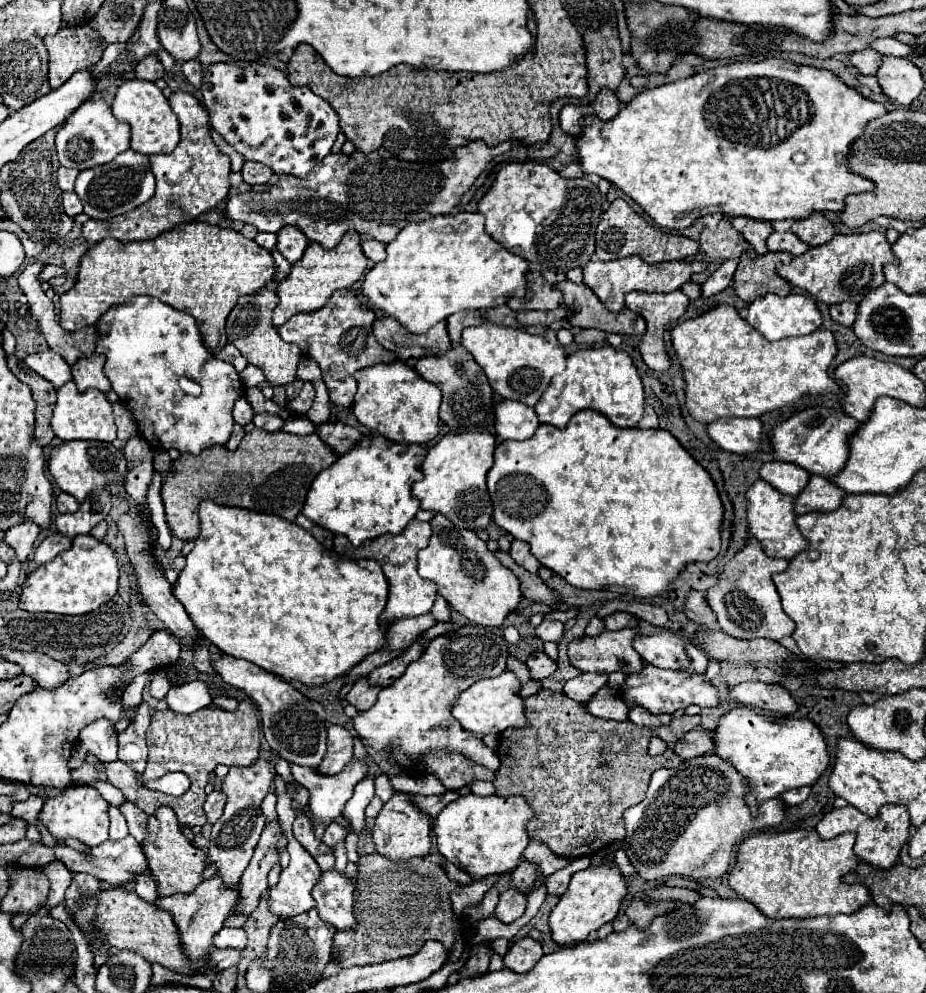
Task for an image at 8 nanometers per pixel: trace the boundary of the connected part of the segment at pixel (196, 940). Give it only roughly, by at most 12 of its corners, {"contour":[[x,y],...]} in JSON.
{"contour":[[218,875],[192,893],[158,897],[180,929],[186,955],[212,949],[240,903],[238,885]]}

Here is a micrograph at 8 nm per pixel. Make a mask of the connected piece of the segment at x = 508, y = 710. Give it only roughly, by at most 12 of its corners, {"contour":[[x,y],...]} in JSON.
{"contour":[[512,671],[480,679],[452,715],[476,737],[526,727]]}

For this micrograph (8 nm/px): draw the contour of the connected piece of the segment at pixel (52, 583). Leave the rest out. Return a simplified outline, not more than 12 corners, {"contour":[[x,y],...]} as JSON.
{"contour":[[92,535],[26,577],[20,609],[84,615],[116,595],[116,549]]}

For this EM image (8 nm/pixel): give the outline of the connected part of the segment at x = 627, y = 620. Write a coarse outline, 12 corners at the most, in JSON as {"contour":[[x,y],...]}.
{"contour":[[612,613],[604,619],[606,631],[638,625],[630,613]]}

